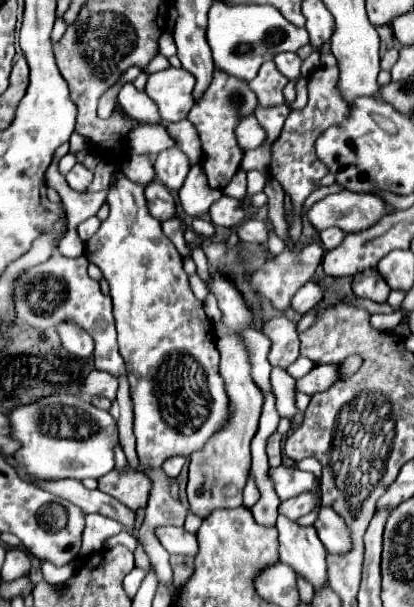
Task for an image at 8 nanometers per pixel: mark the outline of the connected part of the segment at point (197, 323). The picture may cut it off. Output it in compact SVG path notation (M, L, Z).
M123 174L117 176L117 184L109 190L107 204L111 212L107 220L101 222L101 228L95 236L85 244L85 256L99 266L105 280L111 288L113 298L113 314L117 322L119 334L119 350L127 364L127 378L131 384L131 400L135 410L135 438L137 438L137 454L143 464L153 466L147 476L153 480L151 498L145 510L145 520L139 528L139 544L145 548L151 570L157 574L157 582L163 586L171 584L171 566L169 552L161 550L159 540L155 536L155 528L161 526L181 526L187 510L181 502L173 500L167 492L167 476L161 470L161 464L169 456L189 456L207 442L211 434L215 434L227 418L229 400L225 394L223 378L219 376L219 350L213 340L213 326L205 314L205 306L195 298L189 286L189 276L183 268L183 258L175 250L173 242L163 234L161 222L155 220L147 212L147 202L143 196L143 188L139 184L129 182Z

